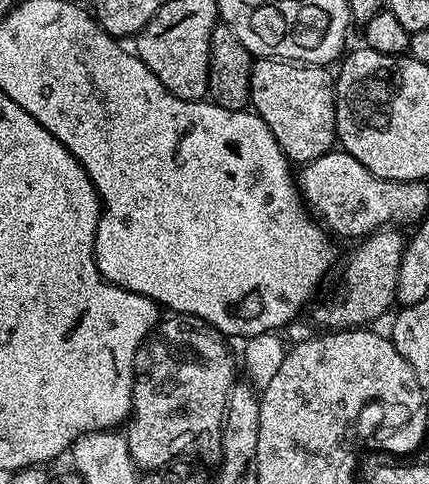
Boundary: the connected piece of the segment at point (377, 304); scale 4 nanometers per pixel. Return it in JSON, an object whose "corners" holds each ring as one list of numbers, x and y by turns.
{"corners":[[395,228,376,230,374,234,367,235,356,245,359,247,348,256,331,298,325,299,320,306,310,307,311,318,319,328,327,332,363,328,393,306,399,257,403,255,405,245,405,238,399,234,402,233]]}

